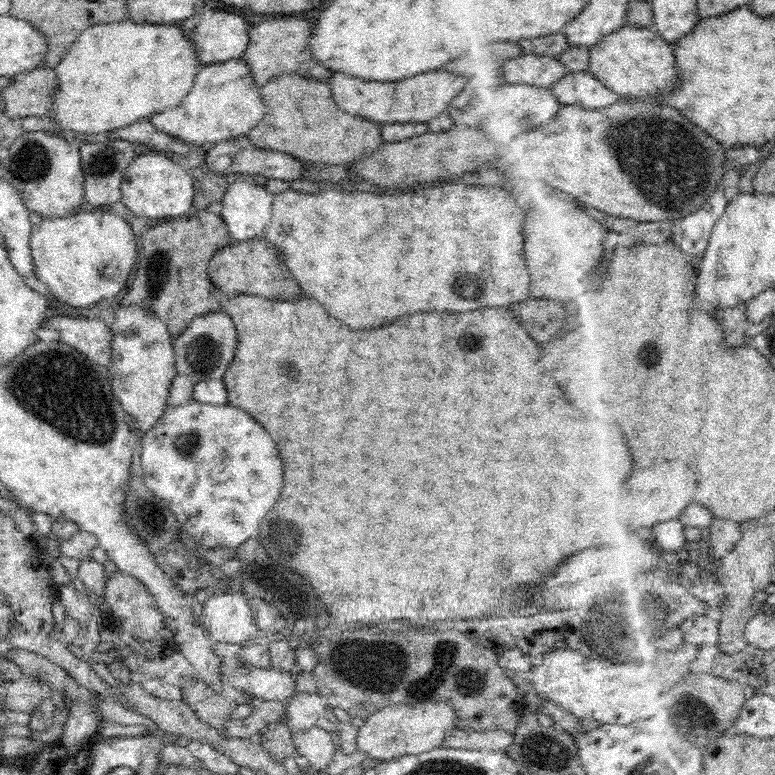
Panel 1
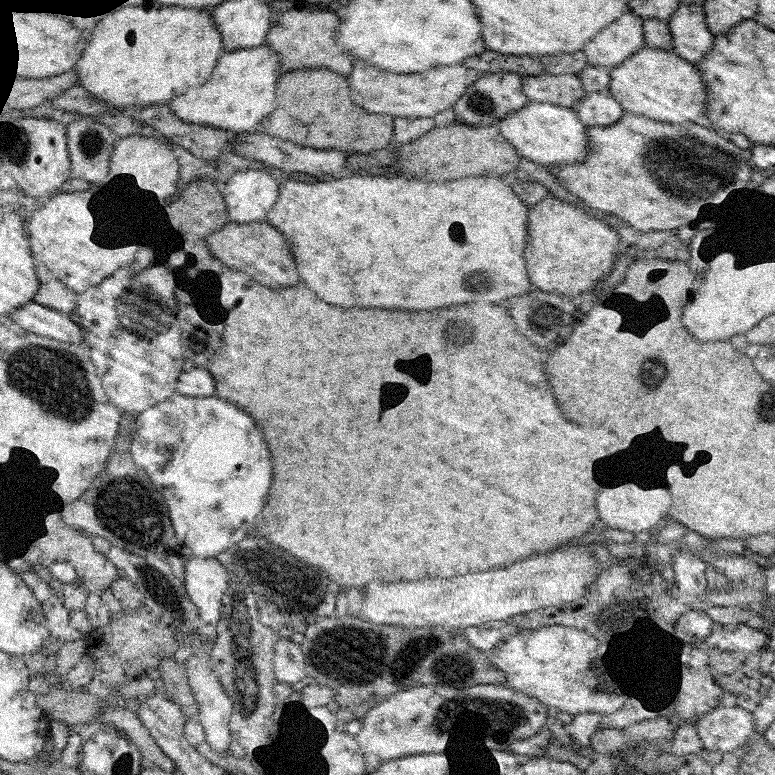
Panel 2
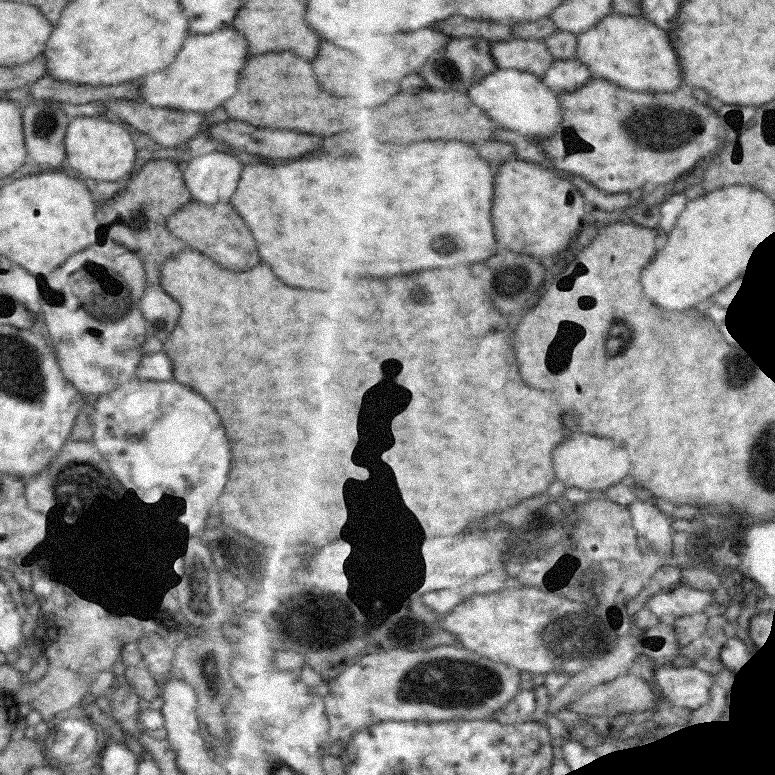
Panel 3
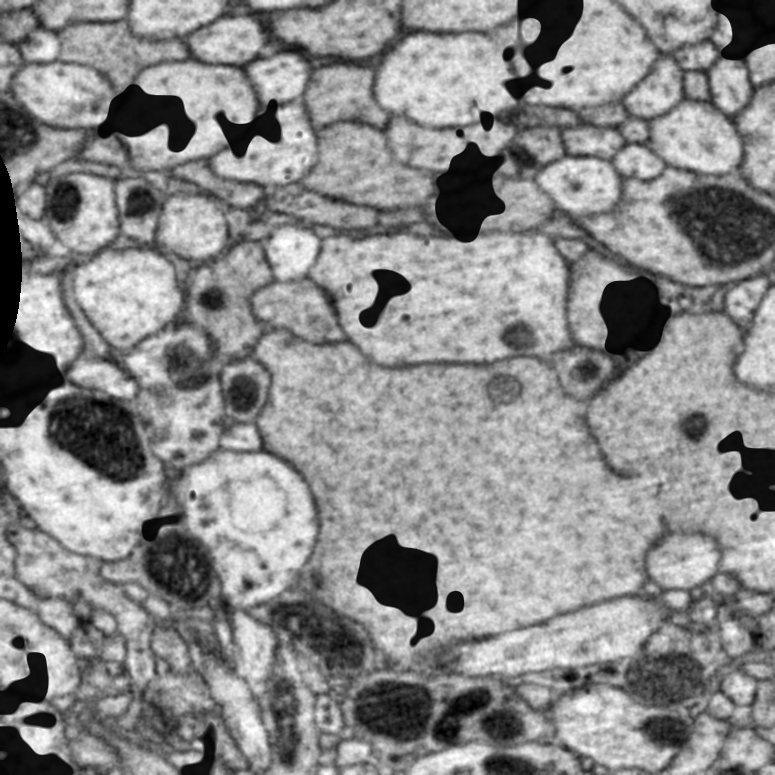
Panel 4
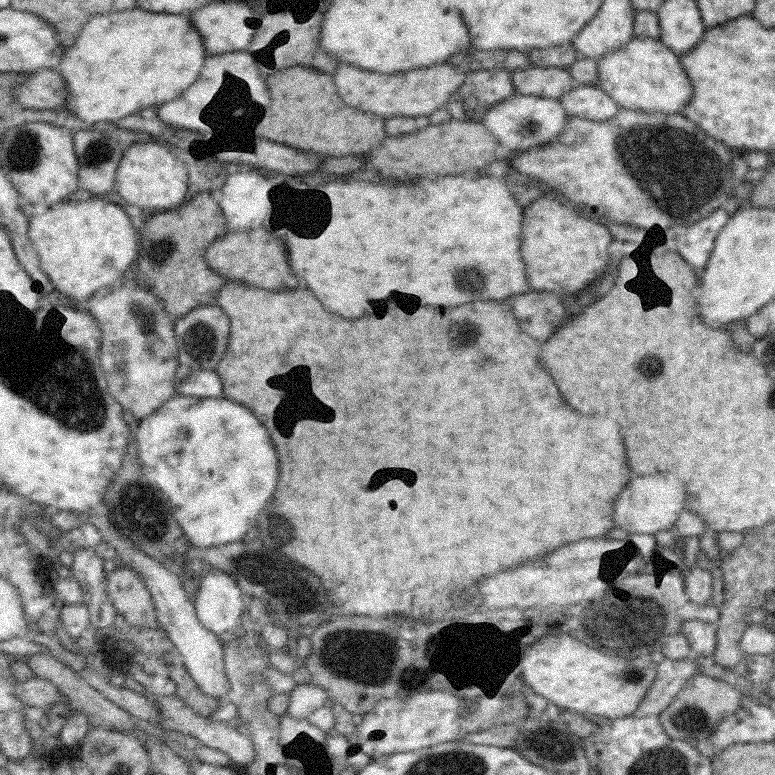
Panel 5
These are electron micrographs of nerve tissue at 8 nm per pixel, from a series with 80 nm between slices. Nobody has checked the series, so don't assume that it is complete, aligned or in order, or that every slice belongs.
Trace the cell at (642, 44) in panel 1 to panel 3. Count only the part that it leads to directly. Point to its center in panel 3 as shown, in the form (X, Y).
(629, 50)

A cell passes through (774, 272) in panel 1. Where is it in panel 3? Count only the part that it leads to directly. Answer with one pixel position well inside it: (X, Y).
(736, 230)

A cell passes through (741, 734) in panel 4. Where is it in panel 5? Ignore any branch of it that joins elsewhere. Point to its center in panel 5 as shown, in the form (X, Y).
(697, 713)

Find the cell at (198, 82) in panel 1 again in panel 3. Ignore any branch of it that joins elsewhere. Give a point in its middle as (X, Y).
(205, 77)

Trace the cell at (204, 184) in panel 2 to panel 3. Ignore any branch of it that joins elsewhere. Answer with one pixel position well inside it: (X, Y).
(137, 218)

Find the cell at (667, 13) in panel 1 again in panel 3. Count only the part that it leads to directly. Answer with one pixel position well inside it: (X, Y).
(659, 2)

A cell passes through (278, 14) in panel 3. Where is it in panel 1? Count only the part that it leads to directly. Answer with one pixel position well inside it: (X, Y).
(273, 47)

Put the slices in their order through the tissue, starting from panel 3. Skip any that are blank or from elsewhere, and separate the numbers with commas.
3, 2, 4, 5, 1

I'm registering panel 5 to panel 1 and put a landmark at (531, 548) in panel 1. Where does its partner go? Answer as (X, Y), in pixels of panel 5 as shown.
(529, 541)

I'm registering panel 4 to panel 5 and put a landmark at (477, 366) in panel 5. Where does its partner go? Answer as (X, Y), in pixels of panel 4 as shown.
(520, 421)

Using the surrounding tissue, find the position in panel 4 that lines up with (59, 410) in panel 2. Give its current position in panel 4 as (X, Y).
(102, 463)

